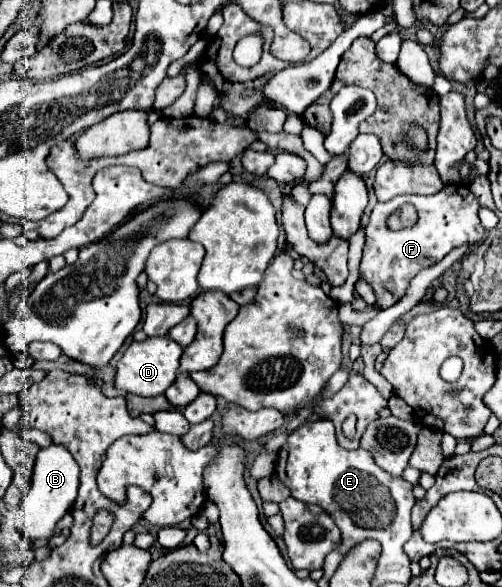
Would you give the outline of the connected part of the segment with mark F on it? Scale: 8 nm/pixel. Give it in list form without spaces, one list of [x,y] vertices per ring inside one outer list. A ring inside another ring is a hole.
[[[462,183],[458,185],[446,185],[436,195],[400,195],[386,203],[376,203],[370,221],[366,225],[366,245],[360,261],[360,277],[374,289],[376,303],[374,307],[378,311],[384,311],[398,303],[406,291],[410,281],[426,267],[432,267],[434,263],[442,261],[454,247],[460,247],[464,243],[476,245],[484,239],[486,231],[480,225],[478,219],[478,201],[470,193],[470,189]],[[410,203],[418,211],[418,221],[410,229],[390,231],[386,227],[386,217],[396,211],[400,205]]]

